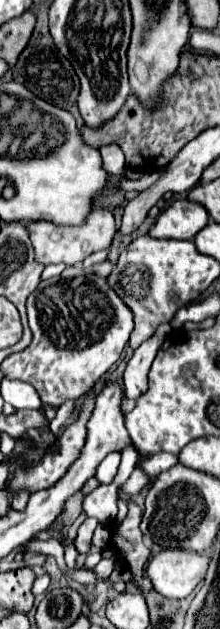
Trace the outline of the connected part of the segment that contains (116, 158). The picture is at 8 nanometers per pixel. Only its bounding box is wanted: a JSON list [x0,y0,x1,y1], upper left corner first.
[100,144,124,176]

